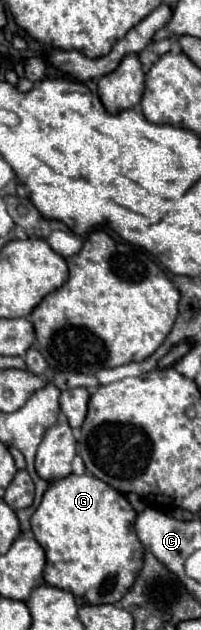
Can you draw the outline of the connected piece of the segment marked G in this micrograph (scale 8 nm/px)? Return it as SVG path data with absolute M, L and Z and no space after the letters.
M70 474L52 482L30 520L46 552L44 580L70 592L80 606L118 604L142 568L144 548L134 534L134 520L136 512L124 494L94 476Z

